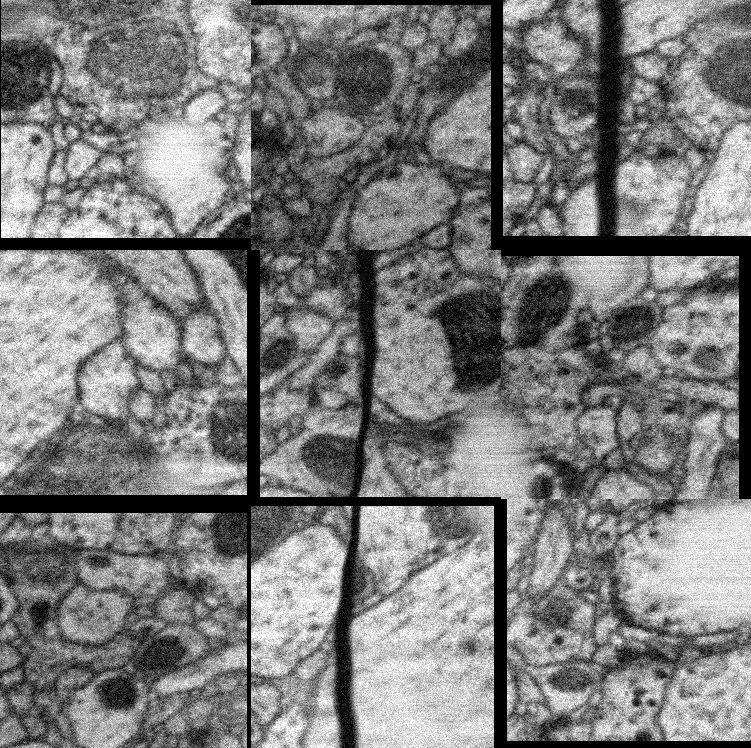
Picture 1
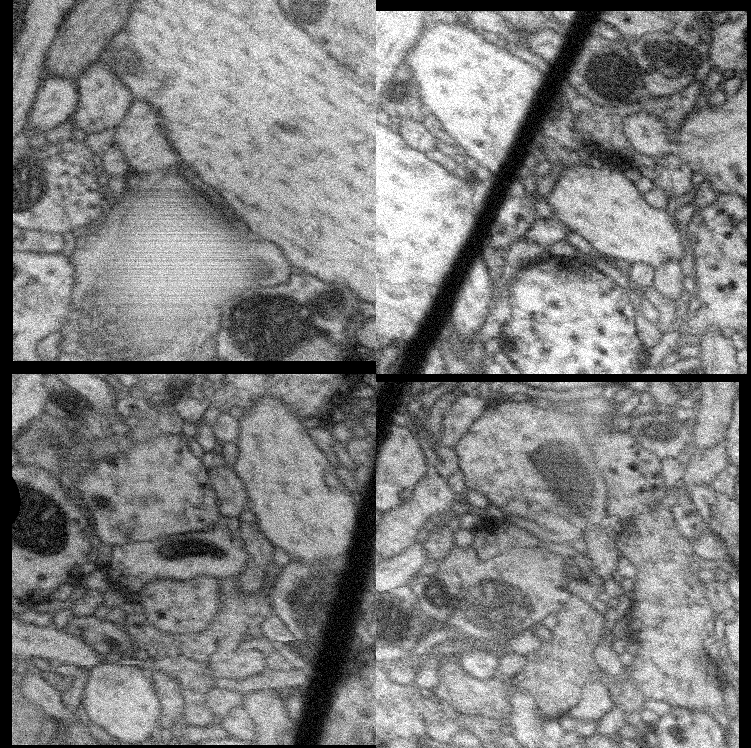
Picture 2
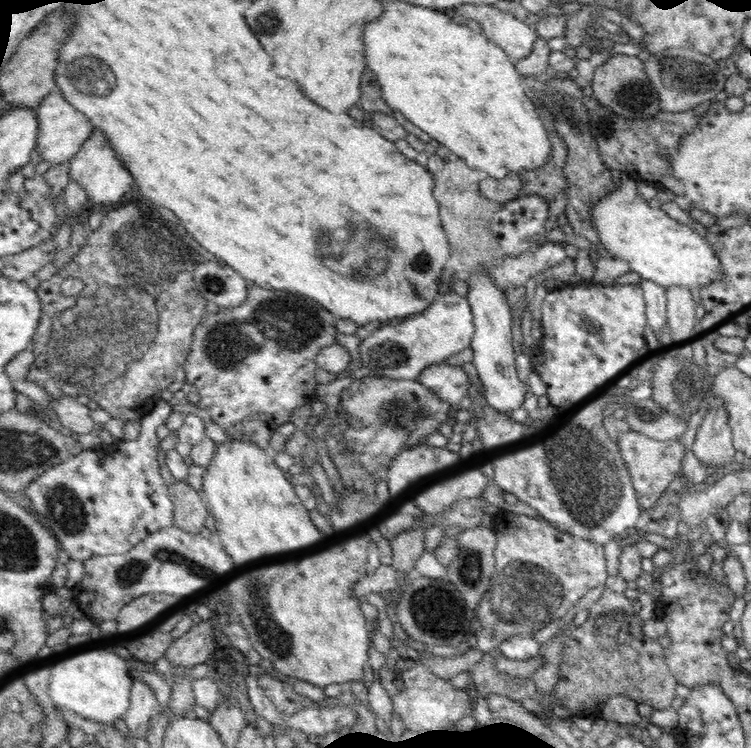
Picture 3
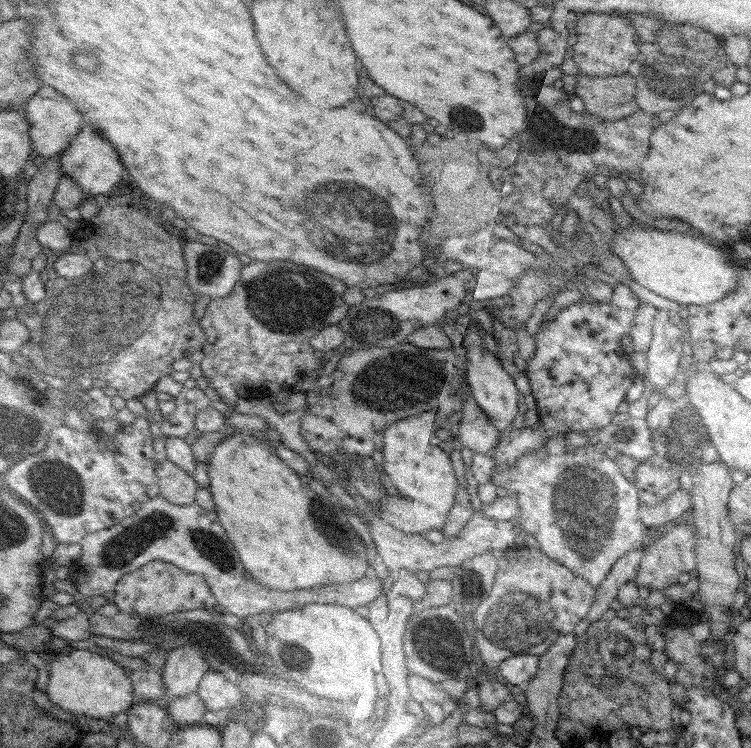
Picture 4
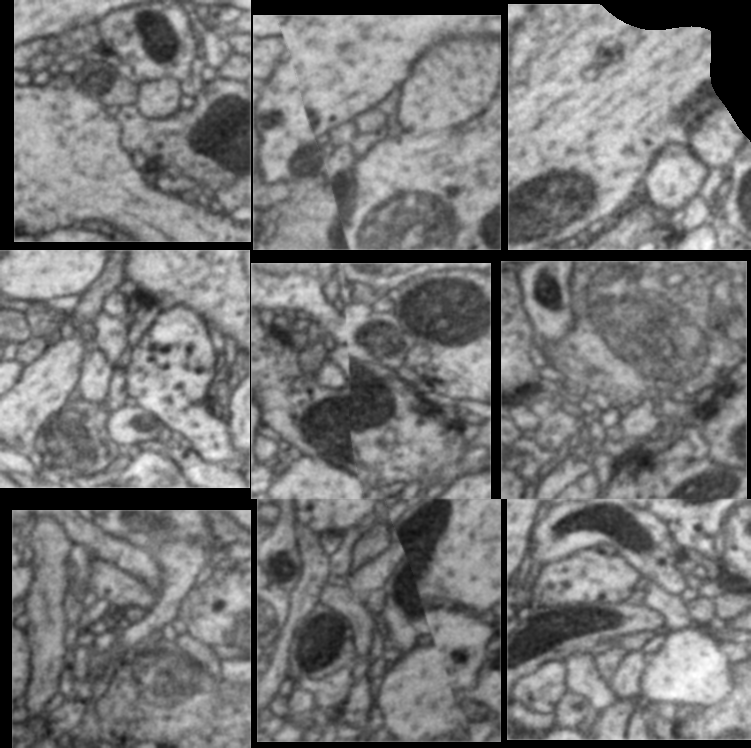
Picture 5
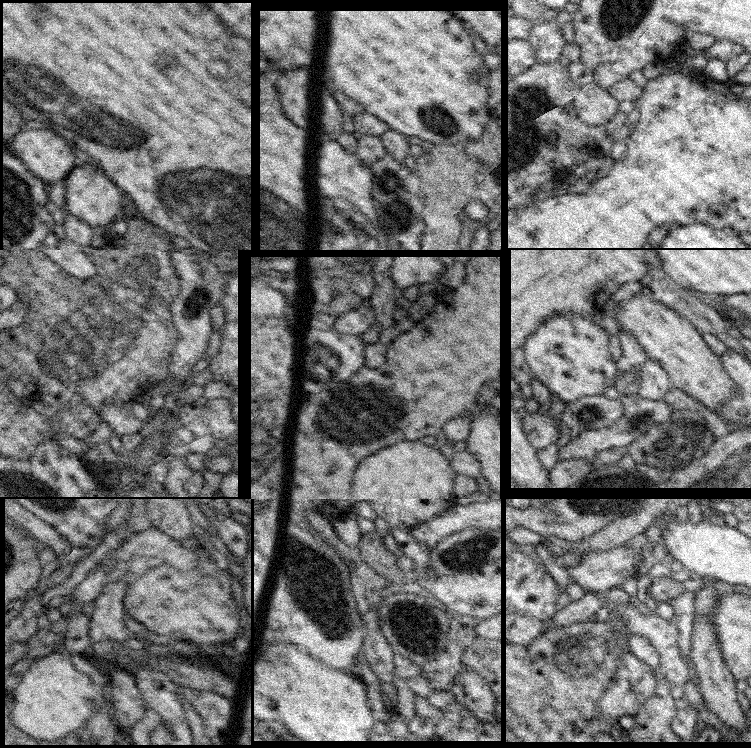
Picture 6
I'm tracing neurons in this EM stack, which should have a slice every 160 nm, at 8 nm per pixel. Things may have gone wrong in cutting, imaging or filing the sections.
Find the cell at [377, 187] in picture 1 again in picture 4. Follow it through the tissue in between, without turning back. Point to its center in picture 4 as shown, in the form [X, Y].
[686, 270]

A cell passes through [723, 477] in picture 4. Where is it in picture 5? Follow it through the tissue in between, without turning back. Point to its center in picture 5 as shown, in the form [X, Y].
[45, 603]

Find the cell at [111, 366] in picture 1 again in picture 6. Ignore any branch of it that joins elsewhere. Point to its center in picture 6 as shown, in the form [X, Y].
[90, 196]

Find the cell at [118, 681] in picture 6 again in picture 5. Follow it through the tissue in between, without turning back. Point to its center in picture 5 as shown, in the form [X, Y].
[627, 682]

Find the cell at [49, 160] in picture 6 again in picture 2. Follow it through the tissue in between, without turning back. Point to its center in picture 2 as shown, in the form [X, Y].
[104, 99]

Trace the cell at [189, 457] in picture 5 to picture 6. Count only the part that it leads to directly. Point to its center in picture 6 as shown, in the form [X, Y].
[639, 414]

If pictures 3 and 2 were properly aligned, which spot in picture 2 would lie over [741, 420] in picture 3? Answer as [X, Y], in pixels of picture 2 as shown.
[732, 429]

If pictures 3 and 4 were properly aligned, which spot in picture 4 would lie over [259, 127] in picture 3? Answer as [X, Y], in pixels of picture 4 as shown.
[262, 107]

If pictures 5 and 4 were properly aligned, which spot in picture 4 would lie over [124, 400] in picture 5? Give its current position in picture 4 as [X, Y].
[625, 409]

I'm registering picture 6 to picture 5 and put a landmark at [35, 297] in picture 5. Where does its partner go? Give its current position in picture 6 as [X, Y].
[715, 288]

